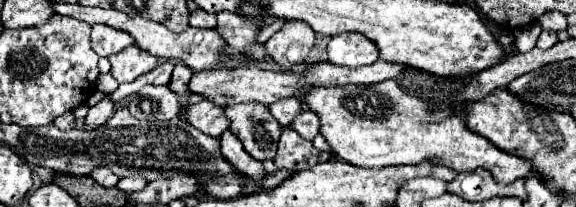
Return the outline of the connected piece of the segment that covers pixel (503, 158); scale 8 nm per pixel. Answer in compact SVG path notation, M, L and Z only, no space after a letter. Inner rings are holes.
M394 79L368 87L312 87L304 101L320 115L320 133L330 143L332 151L342 161L358 167L418 165L424 161L454 171L482 167L490 171L500 185L510 185L532 173L528 159L498 149L486 137L470 131L462 117L450 115L444 121L432 121L434 109L430 103L404 91Z

